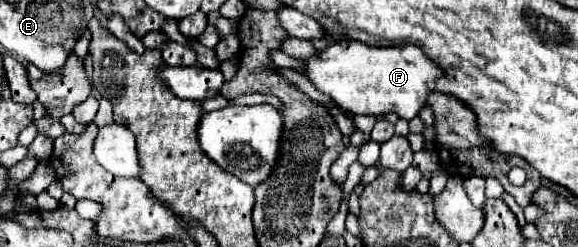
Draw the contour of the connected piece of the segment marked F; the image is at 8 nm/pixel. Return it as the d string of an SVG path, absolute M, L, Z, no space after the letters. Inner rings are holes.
M345 41L331 43L327 49L317 51L315 57L303 61L301 73L345 113L383 117L393 111L401 119L413 119L429 95L427 83L441 77L441 69L431 63L415 45L393 49Z

